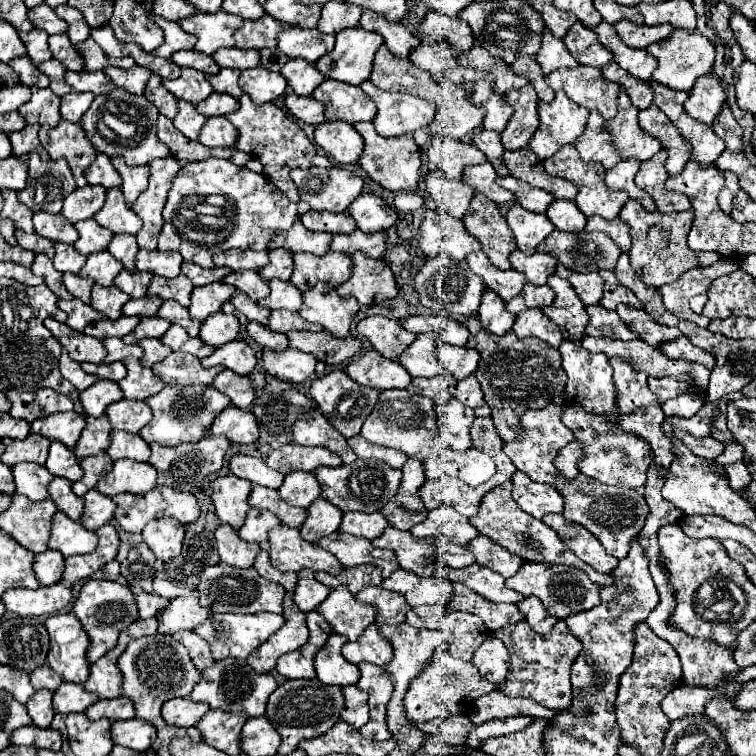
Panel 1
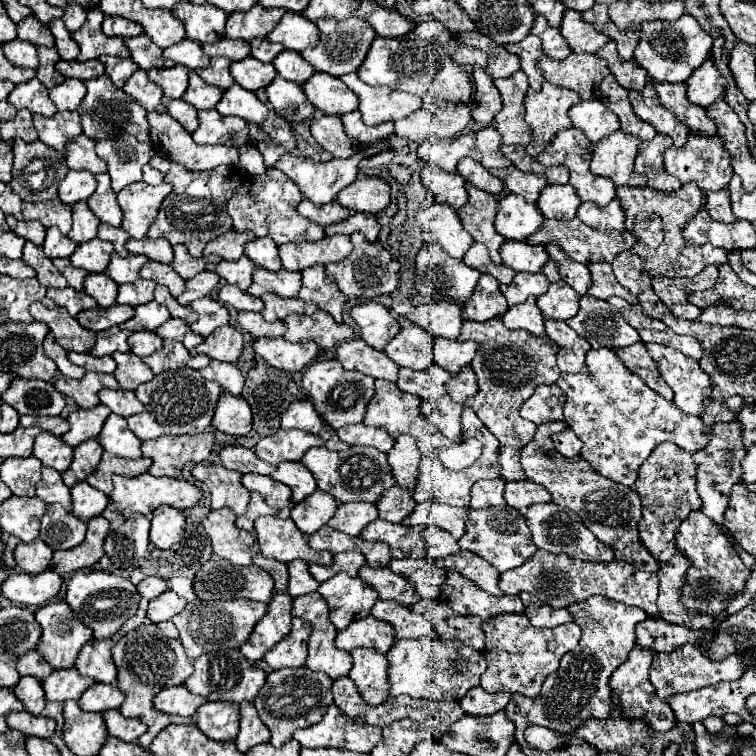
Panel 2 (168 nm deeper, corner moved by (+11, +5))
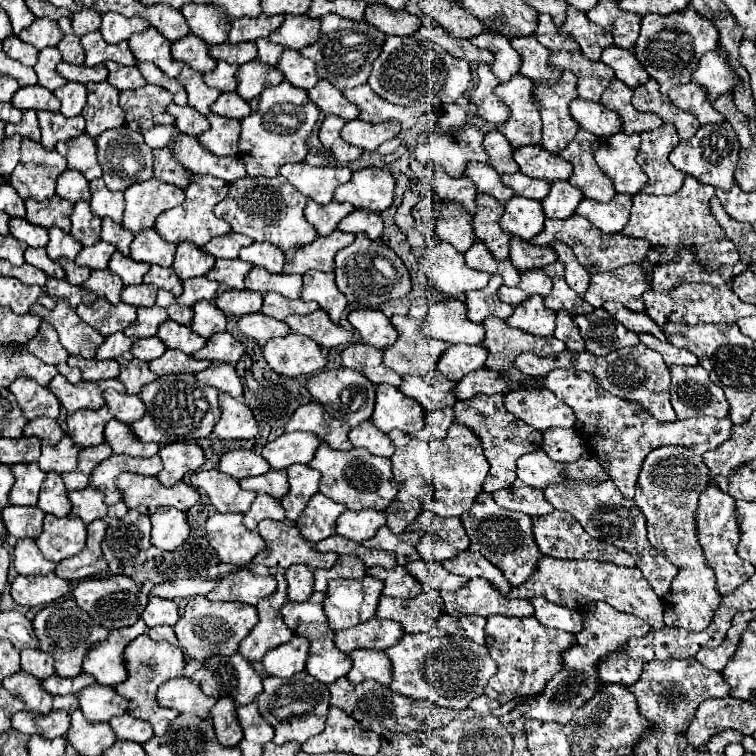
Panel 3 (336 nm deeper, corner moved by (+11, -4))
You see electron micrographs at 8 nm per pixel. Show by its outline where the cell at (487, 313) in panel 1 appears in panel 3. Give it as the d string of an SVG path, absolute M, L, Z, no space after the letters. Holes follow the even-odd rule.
M493 274L489 284L477 292L469 292L465 302L467 302L467 318L471 322L483 324L487 316L497 316L497 318L509 318L513 314L513 308L505 302L499 300L497 290L503 284L499 274Z

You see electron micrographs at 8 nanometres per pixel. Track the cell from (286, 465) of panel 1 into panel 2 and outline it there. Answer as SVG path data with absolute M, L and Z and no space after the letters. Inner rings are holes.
M279 429L255 445L255 455L265 463L277 467L283 461L301 461L305 451L311 447L325 447L325 441L307 431Z

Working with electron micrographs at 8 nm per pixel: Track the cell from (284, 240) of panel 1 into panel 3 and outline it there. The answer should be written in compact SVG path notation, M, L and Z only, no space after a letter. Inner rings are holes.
M283 176L275 178L241 178L229 184L229 192L223 202L215 206L215 216L231 224L233 232L245 234L255 242L271 242L281 250L311 244L317 238L315 228L305 220L303 210L309 198L291 186Z

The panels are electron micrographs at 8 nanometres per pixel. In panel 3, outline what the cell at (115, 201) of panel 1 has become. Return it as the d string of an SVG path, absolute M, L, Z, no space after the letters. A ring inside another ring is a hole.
M101 178L91 180L89 188L91 188L91 212L99 218L109 216L115 222L121 222L123 220L123 204L125 204L123 192L107 190Z

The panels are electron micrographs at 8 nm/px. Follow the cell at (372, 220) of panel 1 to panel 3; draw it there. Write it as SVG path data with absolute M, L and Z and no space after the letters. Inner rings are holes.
M361 168L353 172L347 184L341 184L335 192L337 202L349 202L355 208L369 208L383 212L393 204L395 198L395 176L381 168Z

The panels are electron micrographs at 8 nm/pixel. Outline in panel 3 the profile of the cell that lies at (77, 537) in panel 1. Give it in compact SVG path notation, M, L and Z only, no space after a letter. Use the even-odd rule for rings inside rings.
M53 514L45 516L43 532L37 536L37 546L43 556L51 562L61 562L81 552L85 546L85 524L75 518L57 518Z

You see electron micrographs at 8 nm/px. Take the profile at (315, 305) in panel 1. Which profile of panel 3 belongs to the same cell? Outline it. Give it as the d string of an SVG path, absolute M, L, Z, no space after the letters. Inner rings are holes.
M307 272L303 276L303 292L301 298L305 302L315 300L333 322L339 322L341 312L347 306L345 296L339 292L337 284L335 284L335 276L333 274L325 274L325 272Z

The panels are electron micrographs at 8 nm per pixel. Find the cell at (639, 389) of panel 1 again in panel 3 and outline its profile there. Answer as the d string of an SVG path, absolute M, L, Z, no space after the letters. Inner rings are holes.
M553 370L543 378L543 386L549 392L553 392L557 398L561 398L567 406L573 408L577 416L575 430L585 440L589 452L597 454L597 460L607 468L609 476L613 478L615 486L621 490L625 498L635 496L637 472L641 470L645 456L653 448L659 448L665 444L683 444L695 450L695 454L705 454L707 450L713 450L721 446L725 440L729 440L733 430L733 422L729 418L701 416L701 418L689 418L689 420L677 420L677 422L657 422L637 404L621 400L601 390L597 380L589 372Z

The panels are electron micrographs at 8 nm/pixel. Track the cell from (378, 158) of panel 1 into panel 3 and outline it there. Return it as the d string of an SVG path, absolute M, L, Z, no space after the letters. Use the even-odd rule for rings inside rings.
M357 118L343 126L341 138L363 150L377 150L385 140L395 138L395 134L399 134L399 132L401 132L401 124L397 124L397 122L369 124L369 122Z

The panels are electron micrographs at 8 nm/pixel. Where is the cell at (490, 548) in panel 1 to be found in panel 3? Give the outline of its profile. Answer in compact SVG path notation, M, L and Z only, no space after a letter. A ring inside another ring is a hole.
M481 492L477 496L473 508L469 512L465 512L465 516L461 516L461 522L471 540L469 550L481 552L491 564L495 564L505 574L505 578L513 586L523 584L537 570L537 562L541 560L543 554L539 552L539 548L533 540L533 532L531 532L533 520L529 516L525 516L521 512L505 510L495 504L491 494Z

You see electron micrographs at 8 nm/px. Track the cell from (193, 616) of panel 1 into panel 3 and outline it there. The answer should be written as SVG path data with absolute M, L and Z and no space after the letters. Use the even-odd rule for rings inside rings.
M151 596L149 598L149 604L147 608L143 610L143 616L145 624L151 628L151 626L157 626L157 624L167 624L167 626L175 626L175 622L179 620L179 608L173 600L165 600L165 598L157 598L157 596Z

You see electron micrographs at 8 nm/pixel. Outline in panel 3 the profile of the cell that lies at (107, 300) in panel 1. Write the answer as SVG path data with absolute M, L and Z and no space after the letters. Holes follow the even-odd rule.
M93 270L89 280L85 280L83 284L85 290L93 290L97 296L105 296L111 304L119 304L121 302L121 278L113 276L113 272L105 270Z

